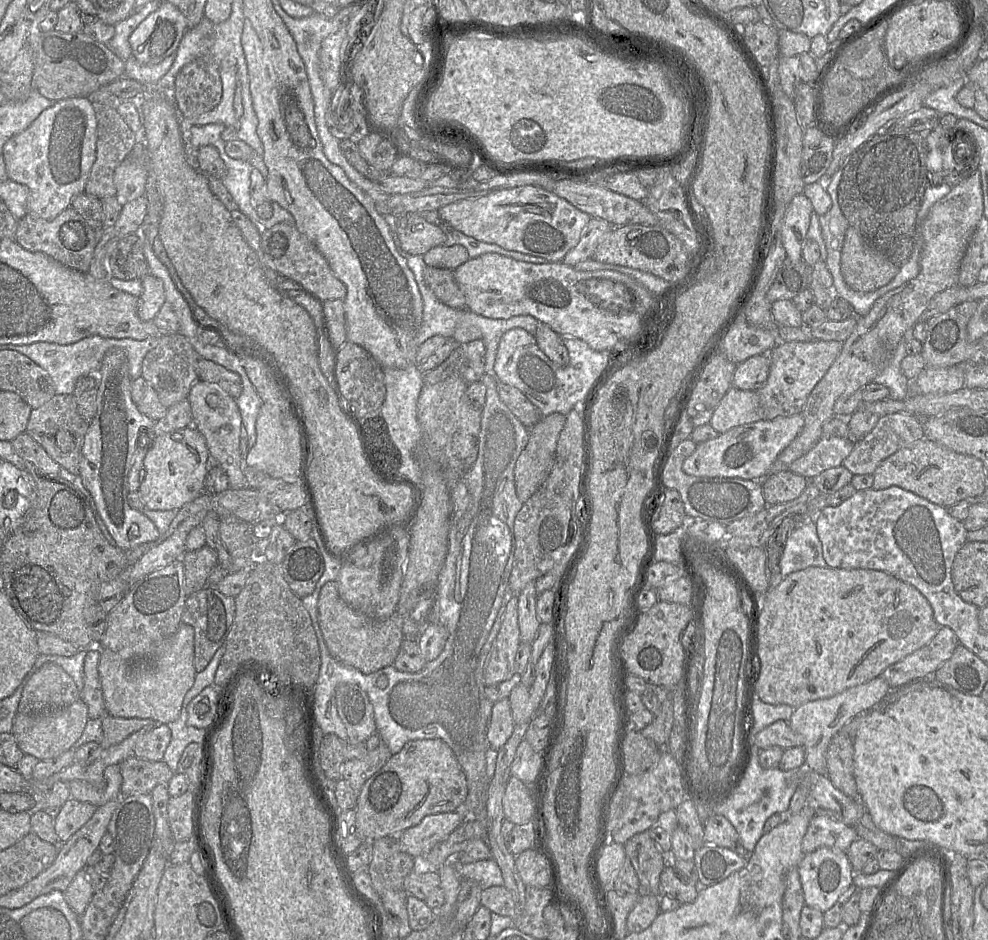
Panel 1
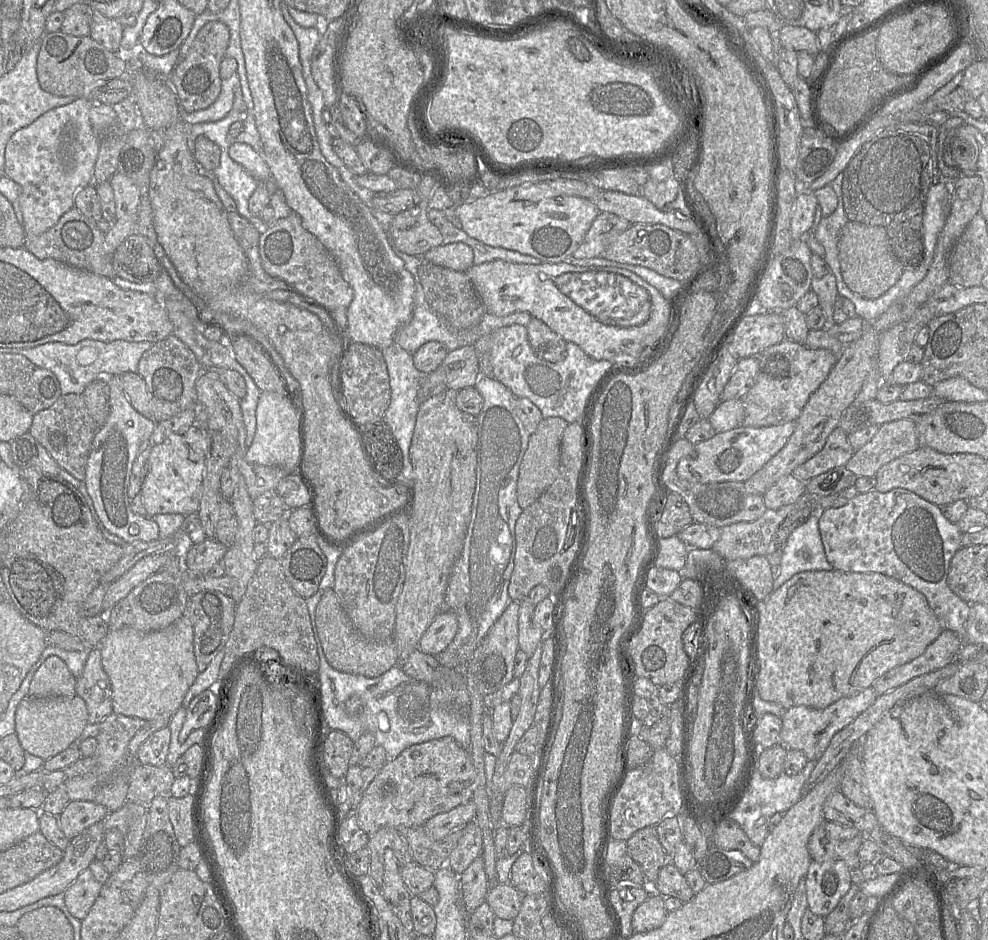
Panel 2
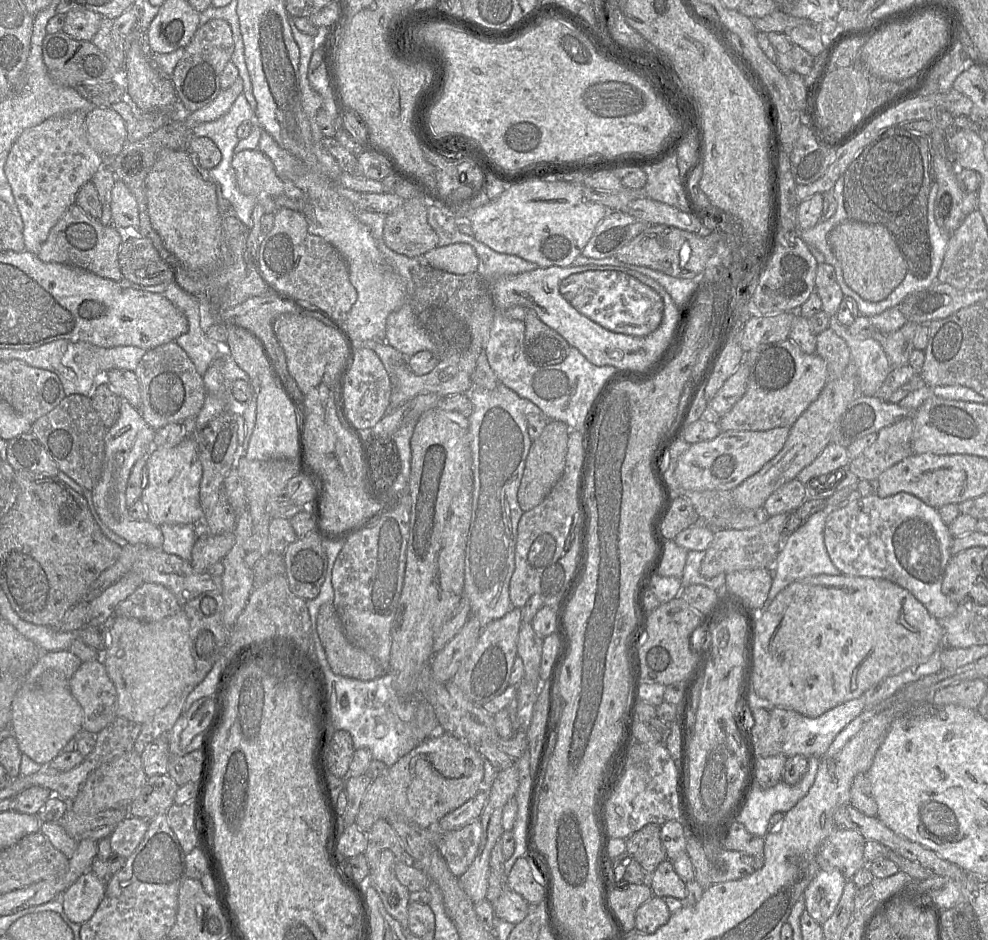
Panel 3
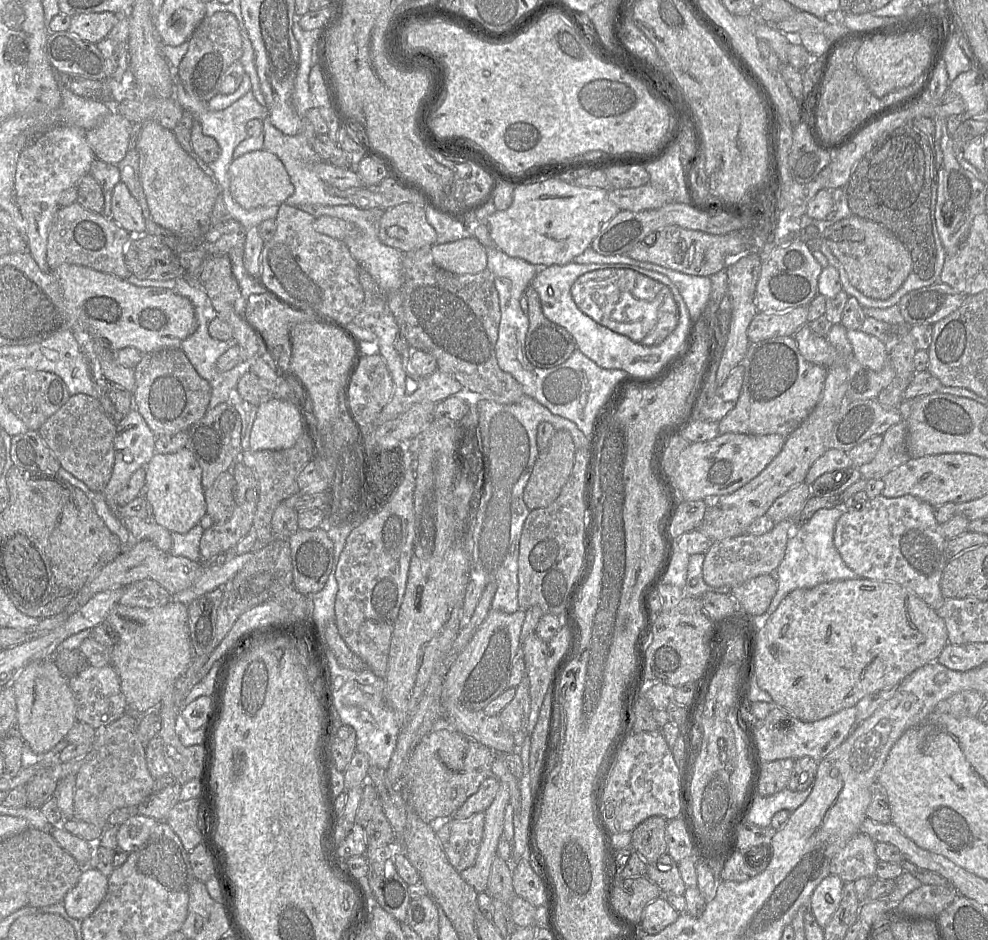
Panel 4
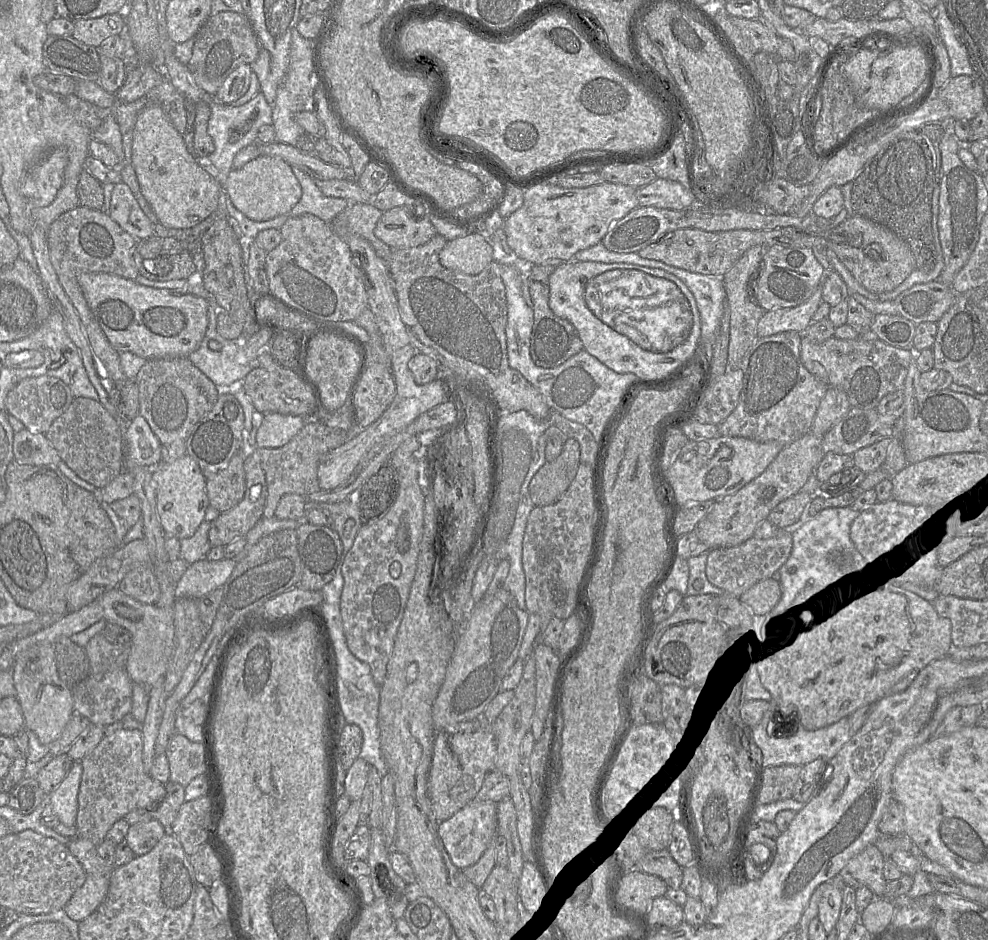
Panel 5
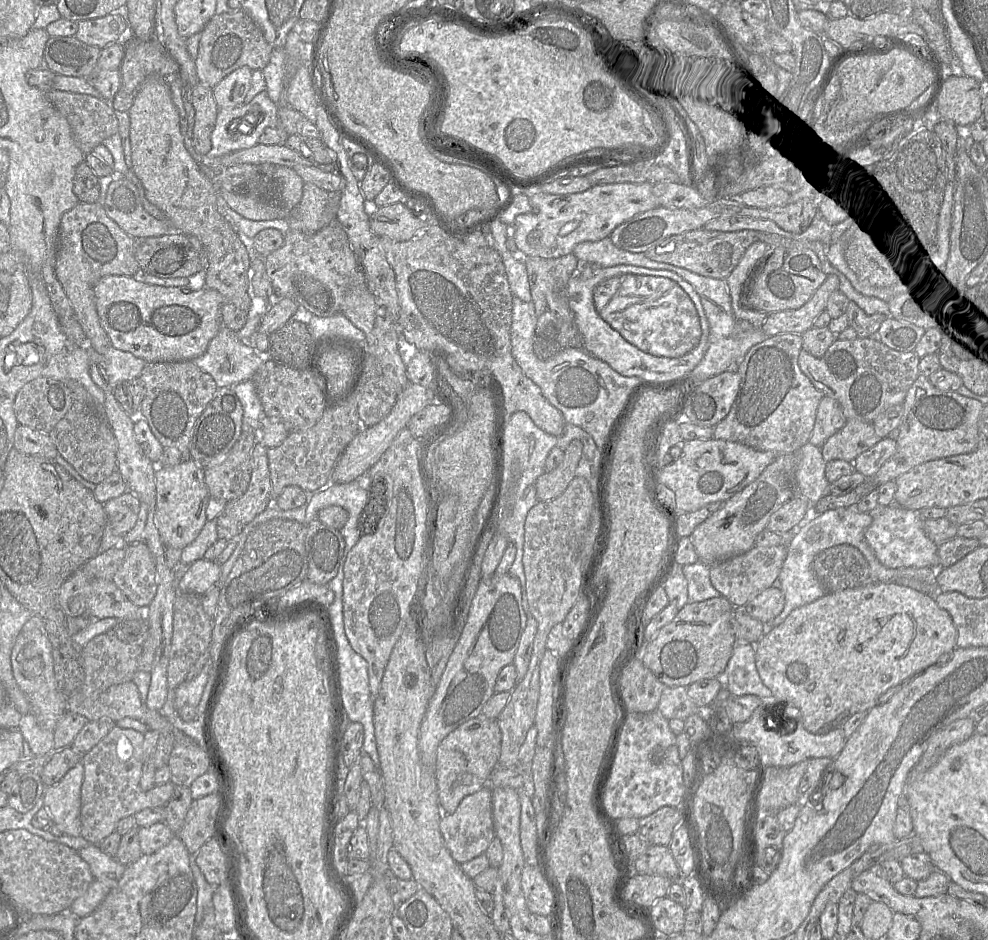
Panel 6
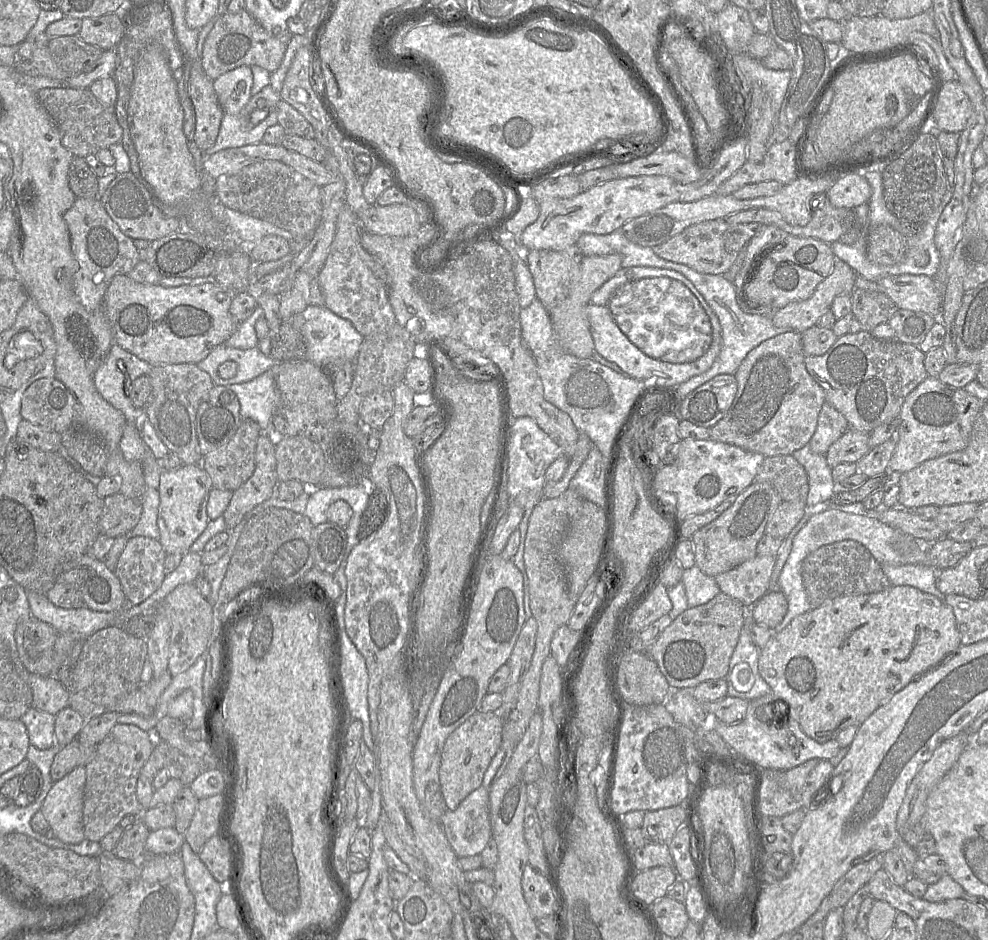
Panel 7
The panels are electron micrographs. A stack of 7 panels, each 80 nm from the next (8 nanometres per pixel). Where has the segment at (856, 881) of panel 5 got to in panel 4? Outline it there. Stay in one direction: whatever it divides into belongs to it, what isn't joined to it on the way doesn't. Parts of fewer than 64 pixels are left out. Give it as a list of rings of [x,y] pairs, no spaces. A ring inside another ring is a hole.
[[[858,832],[838,852],[830,863],[830,874],[838,875],[844,883],[859,878],[876,878],[879,861],[875,852],[876,842],[868,834]]]

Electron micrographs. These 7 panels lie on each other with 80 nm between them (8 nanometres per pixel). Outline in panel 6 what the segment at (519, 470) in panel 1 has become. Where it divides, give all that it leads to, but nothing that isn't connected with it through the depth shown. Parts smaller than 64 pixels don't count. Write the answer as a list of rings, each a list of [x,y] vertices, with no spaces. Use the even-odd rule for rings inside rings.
[[[573,440],[564,450],[562,462],[551,472],[538,477],[535,487],[538,502],[558,498],[575,477],[575,472],[582,455],[582,443]]]

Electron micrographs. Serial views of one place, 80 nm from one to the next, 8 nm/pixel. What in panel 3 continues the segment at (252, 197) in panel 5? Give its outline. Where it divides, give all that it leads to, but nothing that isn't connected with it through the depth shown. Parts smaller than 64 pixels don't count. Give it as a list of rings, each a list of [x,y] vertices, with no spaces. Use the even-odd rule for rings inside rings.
[[[243,150],[232,158],[236,183],[246,195],[275,198],[284,194],[284,183],[271,160],[260,150]]]

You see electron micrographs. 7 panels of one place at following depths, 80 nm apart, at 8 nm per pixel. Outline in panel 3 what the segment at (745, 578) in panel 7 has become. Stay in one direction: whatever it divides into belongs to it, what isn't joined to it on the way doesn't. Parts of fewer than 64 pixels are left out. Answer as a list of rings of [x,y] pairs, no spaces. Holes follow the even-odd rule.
[[[789,514],[770,516],[766,522],[748,529],[726,529],[715,532],[713,541],[705,550],[706,554],[701,563],[702,576],[712,578],[720,573],[772,567],[782,548],[783,530]]]

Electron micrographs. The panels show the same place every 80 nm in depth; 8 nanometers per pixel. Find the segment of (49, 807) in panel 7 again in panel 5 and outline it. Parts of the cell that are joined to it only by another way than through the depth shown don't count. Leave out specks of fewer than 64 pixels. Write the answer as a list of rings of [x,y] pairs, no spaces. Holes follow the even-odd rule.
[[[74,761],[72,768],[59,786],[47,796],[60,824],[76,826],[78,793],[83,772],[80,761]]]

